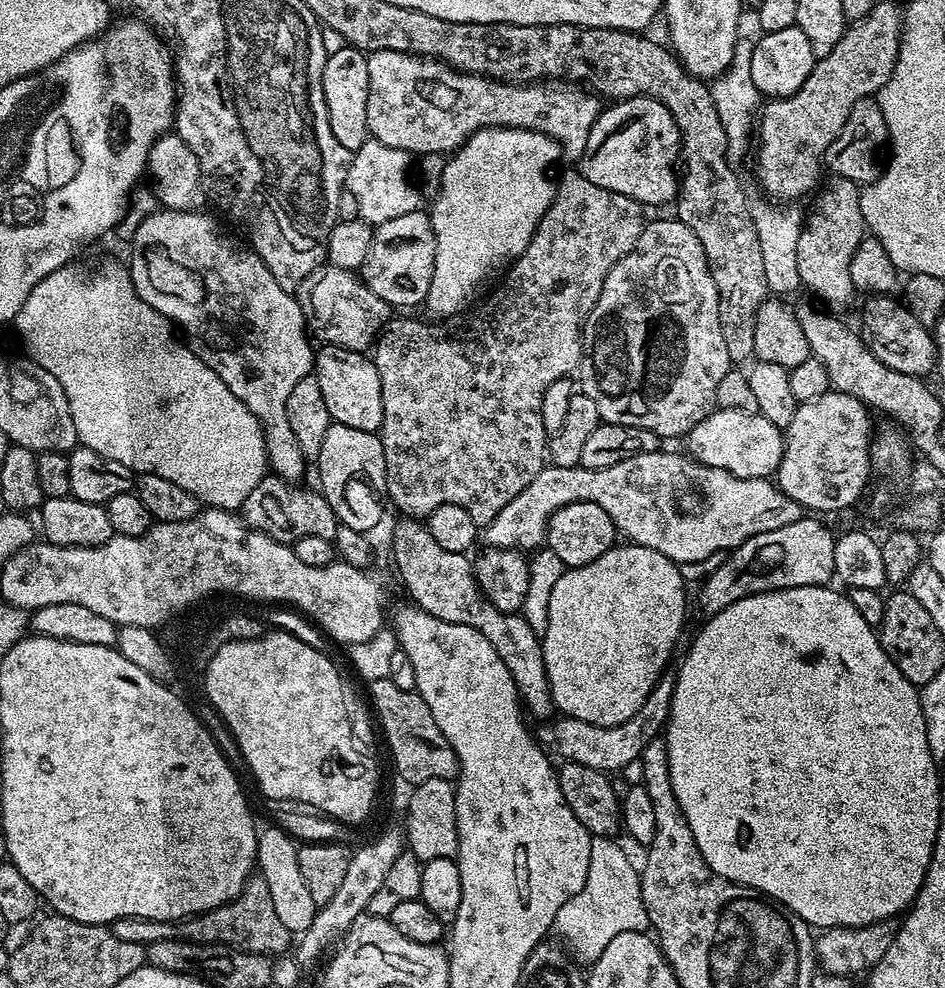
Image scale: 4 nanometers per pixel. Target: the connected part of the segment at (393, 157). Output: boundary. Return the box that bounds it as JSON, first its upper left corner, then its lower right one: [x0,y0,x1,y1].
[346,138,422,226]

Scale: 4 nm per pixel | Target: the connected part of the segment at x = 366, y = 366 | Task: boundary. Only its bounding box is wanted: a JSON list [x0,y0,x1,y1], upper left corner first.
[314,344,382,433]

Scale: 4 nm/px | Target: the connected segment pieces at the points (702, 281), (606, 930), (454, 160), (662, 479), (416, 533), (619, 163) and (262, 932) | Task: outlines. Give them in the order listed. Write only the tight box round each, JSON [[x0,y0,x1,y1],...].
[[578,218,733,438],[555,836,650,966],[423,128,561,322],[483,450,802,566],[392,518,554,722],[578,96,680,206],[179,874,294,958]]

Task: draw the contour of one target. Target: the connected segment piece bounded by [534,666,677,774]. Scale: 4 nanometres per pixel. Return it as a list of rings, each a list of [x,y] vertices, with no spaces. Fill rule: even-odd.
[[[675,667],[666,668],[659,682],[655,684],[655,689],[647,695],[646,702],[642,702],[638,714],[634,714],[634,718],[626,718],[626,722],[618,726],[594,726],[590,722],[561,715],[556,718],[560,720],[553,719],[551,722],[541,723],[540,729],[535,729],[534,739],[547,751],[549,757],[557,761],[578,762],[582,766],[590,766],[590,770],[609,774],[620,772],[623,768],[630,767],[632,763],[635,765],[646,750],[646,746],[650,746],[650,742],[657,740],[663,733],[672,705],[676,674]]]

